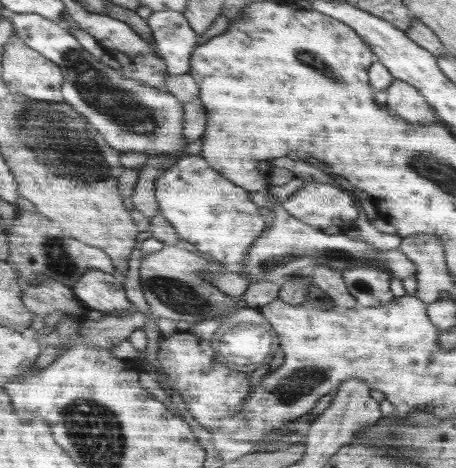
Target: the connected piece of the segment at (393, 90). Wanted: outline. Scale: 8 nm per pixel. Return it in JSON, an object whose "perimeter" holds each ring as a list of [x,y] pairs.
{"perimeter":[[[394,79],[385,90],[388,93],[387,107],[404,120],[413,125],[431,125],[439,122],[437,112],[426,102],[425,96],[408,82]]]}

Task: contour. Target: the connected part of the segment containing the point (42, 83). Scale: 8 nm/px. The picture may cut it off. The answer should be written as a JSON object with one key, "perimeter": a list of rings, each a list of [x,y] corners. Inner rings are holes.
{"perimeter":[[[13,34],[3,55],[3,79],[12,91],[22,93],[28,98],[46,102],[63,102],[62,84],[66,75],[55,61],[48,60],[43,53],[36,52],[31,46]]]}

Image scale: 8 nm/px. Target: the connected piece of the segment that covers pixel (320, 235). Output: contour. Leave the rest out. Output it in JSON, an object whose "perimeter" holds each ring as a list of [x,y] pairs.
{"perimeter":[[[268,176],[266,180],[268,182],[266,190],[269,193],[269,201],[274,203],[273,213],[276,215],[276,220],[263,229],[245,254],[241,274],[249,278],[251,283],[257,280],[276,280],[283,284],[288,276],[295,272],[311,276],[317,264],[325,264],[341,273],[347,268],[355,268],[357,264],[377,264],[377,266],[383,266],[391,274],[392,279],[400,280],[413,274],[418,275],[417,266],[398,247],[379,253],[370,243],[349,237],[346,230],[338,234],[326,234],[321,229],[315,229],[303,223],[296,216],[290,216],[285,211],[282,201],[270,191],[272,184]]]}

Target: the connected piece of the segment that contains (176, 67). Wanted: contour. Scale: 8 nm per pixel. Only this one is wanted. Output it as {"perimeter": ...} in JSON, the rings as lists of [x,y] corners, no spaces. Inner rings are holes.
{"perimeter":[[[177,10],[153,11],[145,19],[151,28],[158,55],[172,76],[189,72],[190,59],[199,35],[188,24],[186,17]]]}

